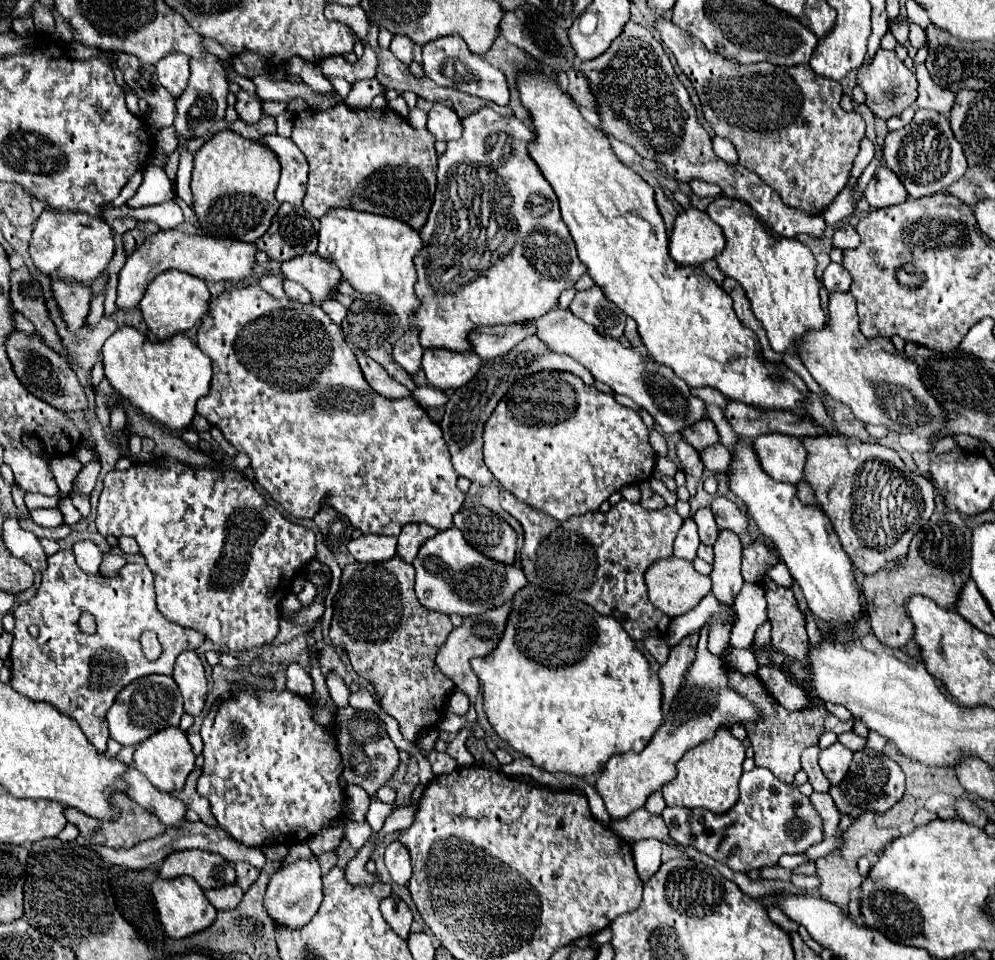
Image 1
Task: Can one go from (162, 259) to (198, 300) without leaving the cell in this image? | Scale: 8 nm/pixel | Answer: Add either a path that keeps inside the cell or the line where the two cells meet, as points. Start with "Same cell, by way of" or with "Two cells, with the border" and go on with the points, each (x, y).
Two cells, with the border (139, 307), (140, 300), (144, 297), (150, 282), (156, 276), (162, 274), (162, 272), (174, 269), (196, 276), (196, 278), (205, 280), (207, 283)

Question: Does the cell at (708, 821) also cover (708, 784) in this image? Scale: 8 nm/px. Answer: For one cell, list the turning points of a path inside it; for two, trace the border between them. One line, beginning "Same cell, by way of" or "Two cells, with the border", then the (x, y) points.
Two cells, with the border (667, 806), (685, 806), (686, 808), (706, 809), (716, 814), (725, 814), (738, 801), (739, 781), (743, 773)

